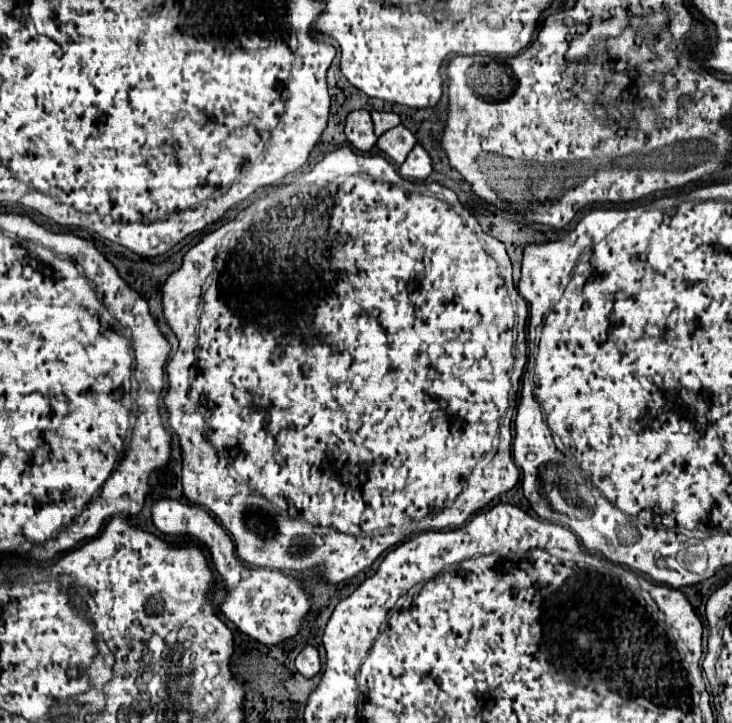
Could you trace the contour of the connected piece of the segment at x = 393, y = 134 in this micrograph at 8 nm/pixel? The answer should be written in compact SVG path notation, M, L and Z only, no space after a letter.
M399 124L393 130L385 132L385 136L379 136L379 140L377 140L377 146L387 156L391 156L399 166L405 162L407 154L413 150L415 144L417 144L415 134L411 130L407 130L403 124Z

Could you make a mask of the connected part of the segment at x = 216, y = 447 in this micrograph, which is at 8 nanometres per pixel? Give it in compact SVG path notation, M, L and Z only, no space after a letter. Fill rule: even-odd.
M349 146L325 154L325 158L299 182L271 190L271 194L279 192L279 196L265 196L253 202L249 208L241 210L235 220L207 234L185 254L183 266L167 278L161 290L165 322L179 338L179 350L165 366L169 386L163 397L163 407L167 409L169 426L177 434L181 446L183 494L189 502L213 512L235 538L237 556L257 568L285 572L321 568L325 570L323 580L327 582L349 580L411 534L459 528L467 518L483 510L495 496L511 490L519 480L519 468L511 456L511 421L527 362L527 302L513 284L511 260L505 246L483 232L475 215L471 215L451 189L437 182L419 184L403 180L395 168L387 166L393 164L387 164L381 156L355 154ZM397 214L403 216L403 222L395 218ZM225 238L233 240L231 246L223 246ZM209 274L211 284L203 294L203 312L197 322L201 286L207 282ZM207 356L221 360L217 362L221 366L207 362Z

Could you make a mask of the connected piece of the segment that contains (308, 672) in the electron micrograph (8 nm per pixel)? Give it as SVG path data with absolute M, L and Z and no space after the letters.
M305 646L301 650L301 654L297 656L297 670L305 676L305 678L313 678L321 672L321 660L319 660L319 652L313 646Z

